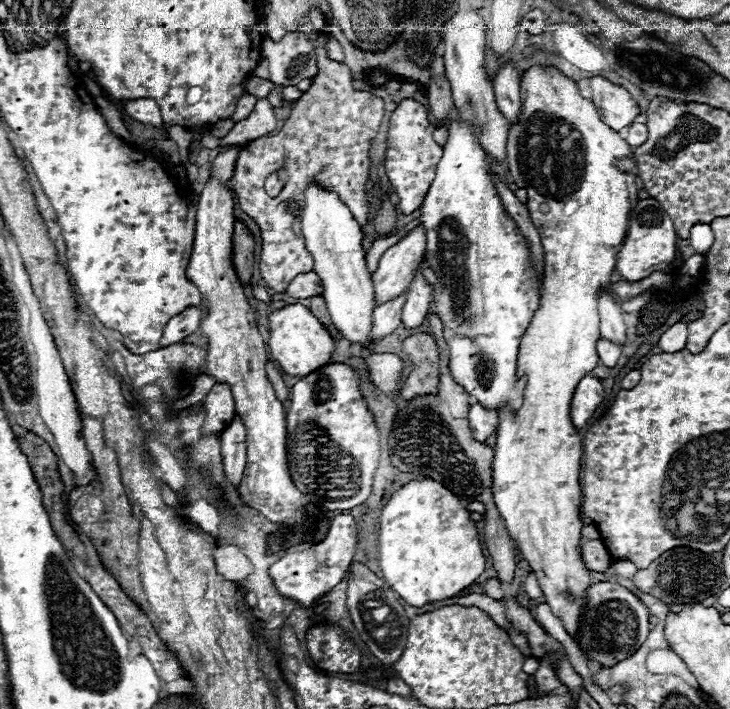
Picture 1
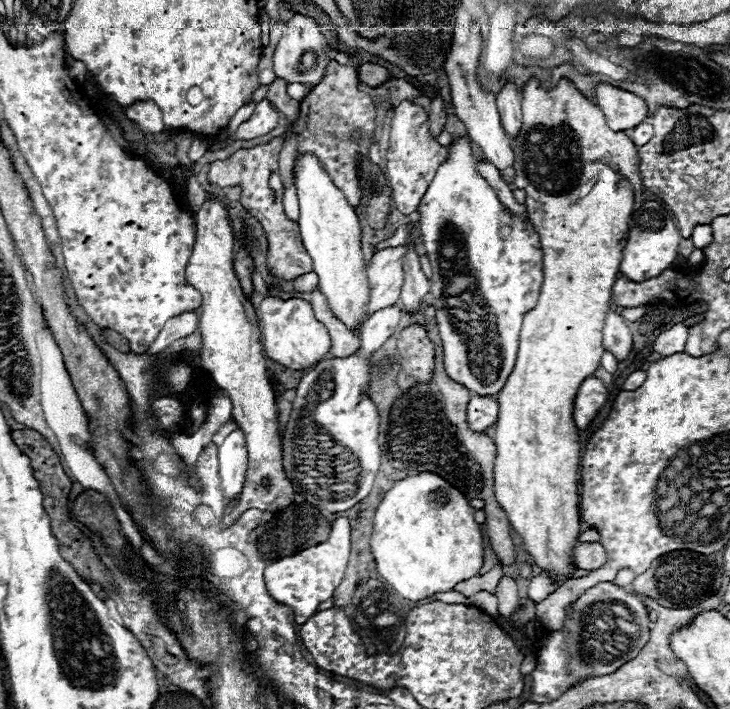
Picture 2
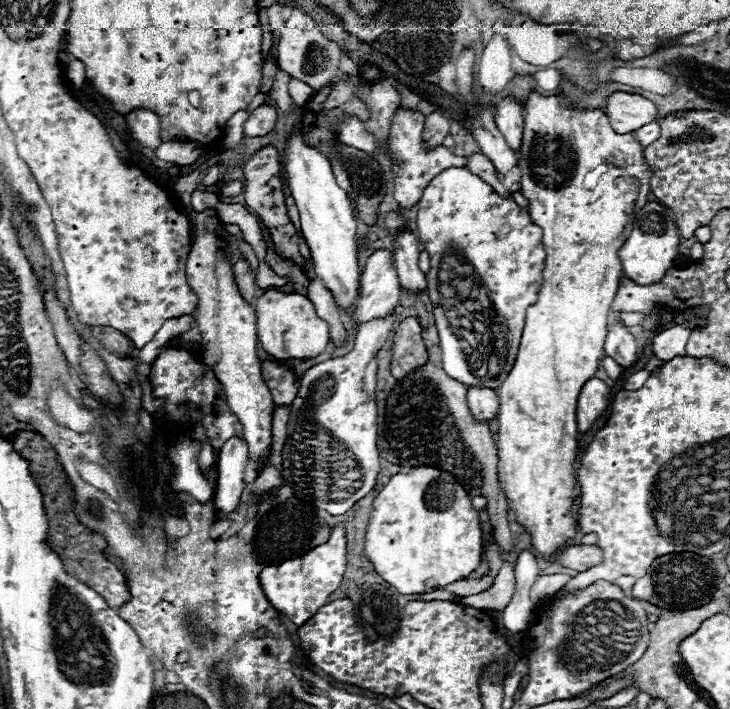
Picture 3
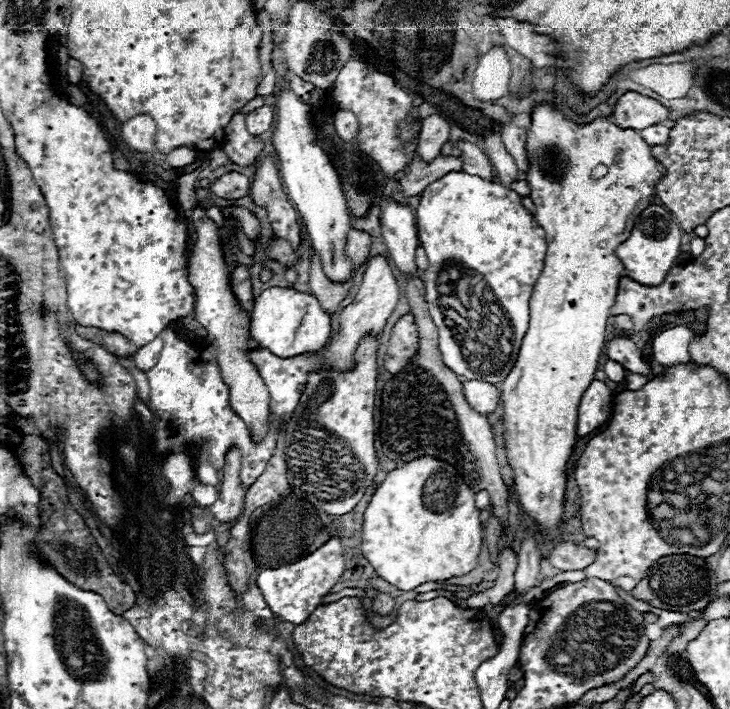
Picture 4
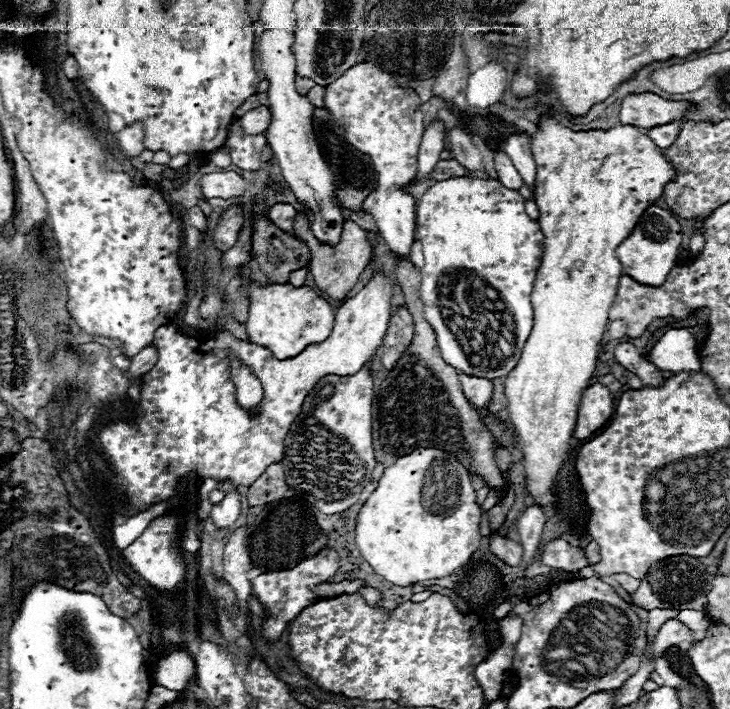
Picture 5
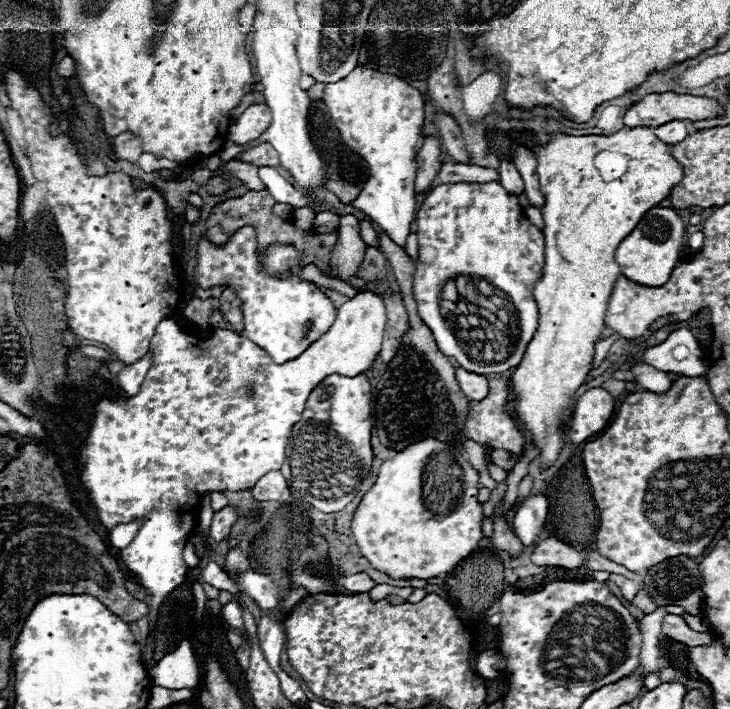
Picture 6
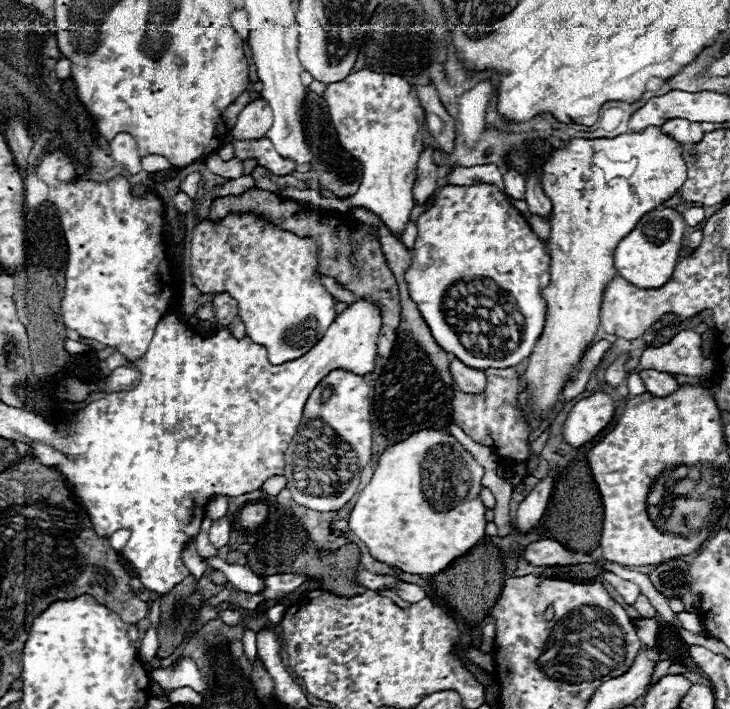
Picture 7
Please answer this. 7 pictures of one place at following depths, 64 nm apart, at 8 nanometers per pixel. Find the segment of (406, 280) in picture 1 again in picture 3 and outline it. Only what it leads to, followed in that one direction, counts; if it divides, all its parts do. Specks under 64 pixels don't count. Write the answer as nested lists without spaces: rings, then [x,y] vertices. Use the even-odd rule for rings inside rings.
[[[376,250],[362,270],[362,294],[352,314],[354,324],[386,316],[400,302],[400,280],[392,250]]]

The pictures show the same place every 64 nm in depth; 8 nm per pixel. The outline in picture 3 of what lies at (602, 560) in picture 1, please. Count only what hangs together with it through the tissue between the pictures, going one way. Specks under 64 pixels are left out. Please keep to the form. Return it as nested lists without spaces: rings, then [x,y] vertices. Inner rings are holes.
[[[576,544],[576,546],[568,546],[562,556],[560,556],[560,562],[562,566],[566,568],[572,568],[572,570],[578,570],[578,572],[584,572],[592,566],[598,566],[602,562],[604,554],[598,546],[586,546],[586,544]]]

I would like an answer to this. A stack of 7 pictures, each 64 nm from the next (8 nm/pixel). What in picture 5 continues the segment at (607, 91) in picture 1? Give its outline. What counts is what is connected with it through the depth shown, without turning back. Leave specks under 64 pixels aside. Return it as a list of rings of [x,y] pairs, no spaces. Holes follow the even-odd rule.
[[[628,94],[622,100],[618,120],[620,124],[636,126],[636,128],[654,128],[660,124],[668,124],[678,120],[688,104],[670,102],[656,94]]]

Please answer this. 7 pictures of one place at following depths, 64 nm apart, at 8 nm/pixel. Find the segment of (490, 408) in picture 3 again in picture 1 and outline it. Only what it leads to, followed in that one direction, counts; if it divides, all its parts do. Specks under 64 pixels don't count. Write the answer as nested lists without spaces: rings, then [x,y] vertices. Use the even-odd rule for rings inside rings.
[[[472,404],[470,406],[470,430],[472,430],[472,436],[478,440],[478,442],[486,442],[496,426],[498,426],[498,414],[496,412],[488,412],[484,410],[480,404]]]

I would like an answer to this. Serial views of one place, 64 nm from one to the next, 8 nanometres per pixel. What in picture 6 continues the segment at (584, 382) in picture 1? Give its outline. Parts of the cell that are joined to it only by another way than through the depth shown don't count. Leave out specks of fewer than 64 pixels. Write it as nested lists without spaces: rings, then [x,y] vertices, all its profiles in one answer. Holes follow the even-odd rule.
[[[604,388],[586,390],[574,406],[568,440],[572,440],[574,444],[582,444],[586,438],[600,432],[612,418],[614,406],[616,400],[610,396],[608,390]]]

